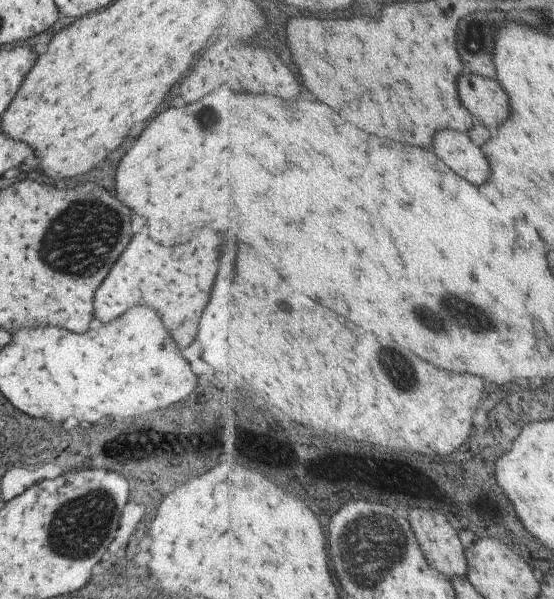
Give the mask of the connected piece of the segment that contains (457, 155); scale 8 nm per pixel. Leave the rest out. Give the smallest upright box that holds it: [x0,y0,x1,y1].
[434,130,490,184]

